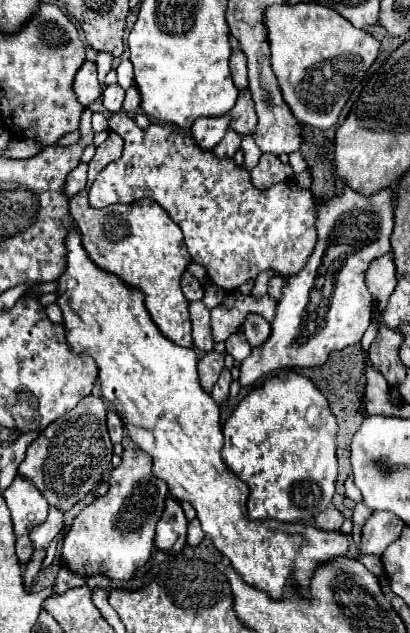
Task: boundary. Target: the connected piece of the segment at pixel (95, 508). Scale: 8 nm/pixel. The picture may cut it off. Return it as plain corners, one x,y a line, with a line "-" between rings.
127,448
123,462
111,472
107,494
85,506
73,520
63,540
63,568
83,578
101,574
109,580
131,580
151,558
155,524
163,514
167,494
167,484
151,474
151,458
141,450

